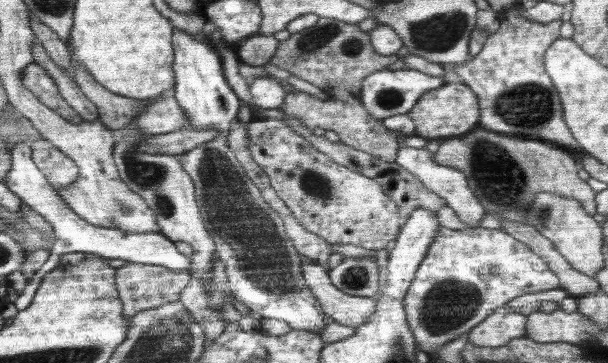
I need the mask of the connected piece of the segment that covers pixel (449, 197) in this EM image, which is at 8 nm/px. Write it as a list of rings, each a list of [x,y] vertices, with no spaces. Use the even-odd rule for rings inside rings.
[[[402,146],[396,153],[395,163],[405,168],[409,173],[419,177],[421,183],[434,191],[437,196],[440,196],[449,208],[453,208],[457,216],[465,222],[469,227],[475,228],[480,226],[480,220],[486,218],[486,210],[483,205],[475,198],[474,192],[467,184],[467,178],[463,176],[461,170],[457,168],[449,168],[449,166],[441,166],[434,161],[434,153],[423,148],[408,148]]]

